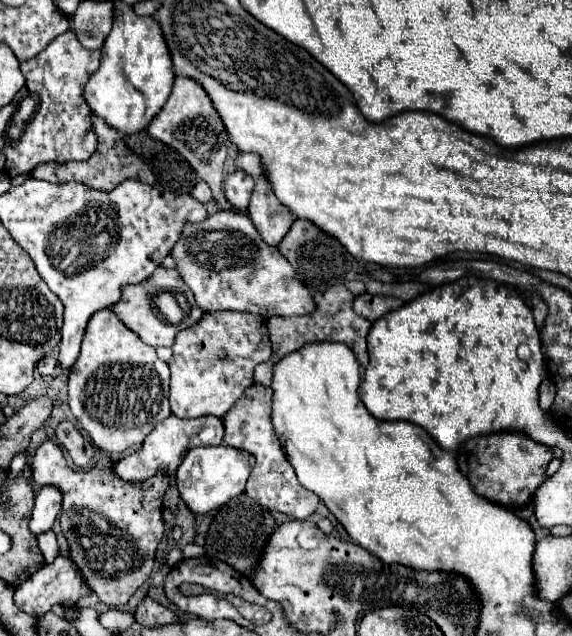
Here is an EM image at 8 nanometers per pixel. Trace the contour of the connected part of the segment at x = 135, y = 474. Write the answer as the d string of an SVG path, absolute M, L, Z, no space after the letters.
M170 415L168 419L164 419L162 423L154 427L154 431L144 439L138 451L118 459L114 463L114 471L124 481L146 481L154 477L158 471L174 473L190 449L200 447L200 445L220 445L222 435L224 435L224 425L220 417L206 415L206 417L196 417L196 419L180 419L180 417Z

